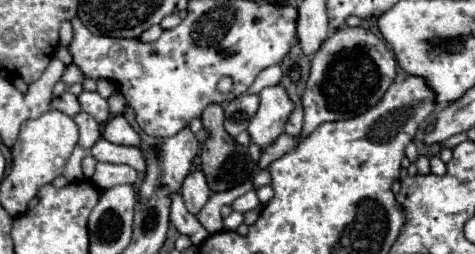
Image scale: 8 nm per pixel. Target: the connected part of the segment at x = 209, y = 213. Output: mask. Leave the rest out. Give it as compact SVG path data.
M247 180L245 184L241 184L239 188L231 188L231 192L217 192L209 198L209 202L201 208L201 212L197 214L197 218L201 220L201 224L211 232L221 232L223 230L223 220L217 220L217 214L221 212L221 206L225 204L233 204L235 198L239 198L241 194L245 194L247 190L251 190L251 180Z

